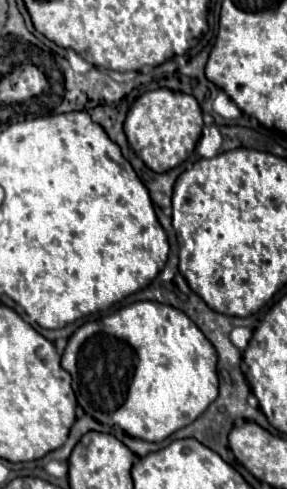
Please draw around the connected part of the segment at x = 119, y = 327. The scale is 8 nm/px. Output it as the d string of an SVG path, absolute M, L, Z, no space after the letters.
M135 302L83 324L69 338L61 366L73 376L77 402L91 418L107 426L119 426L129 436L145 442L163 442L175 430L195 422L217 398L215 348L183 312L159 302Z

